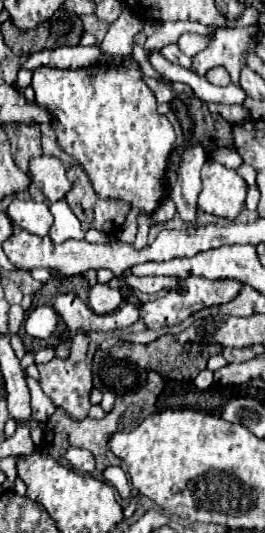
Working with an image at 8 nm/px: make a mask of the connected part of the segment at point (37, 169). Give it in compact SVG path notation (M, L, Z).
M53 156L33 158L29 162L29 176L43 190L49 202L63 200L65 194L71 190L71 182L67 180L65 166L61 164L61 160Z

